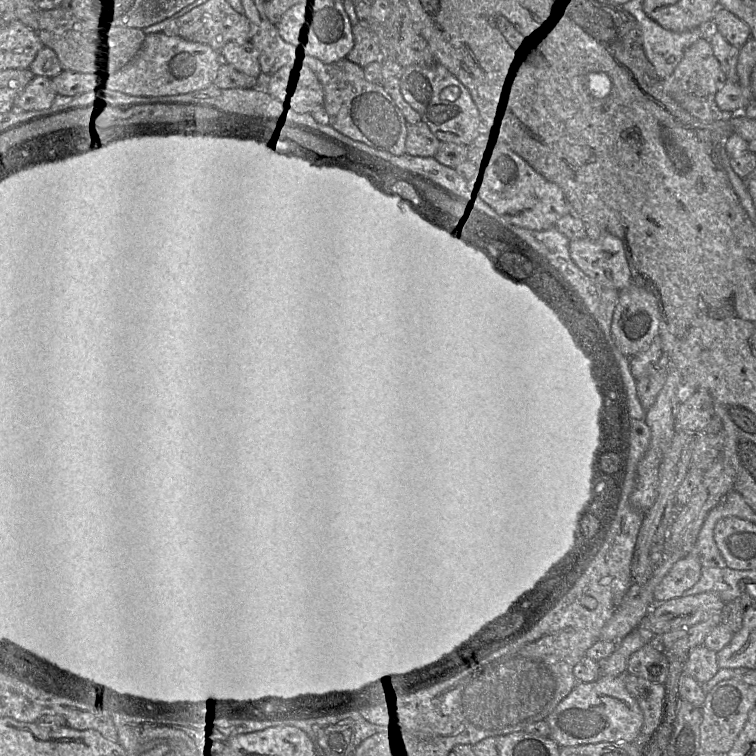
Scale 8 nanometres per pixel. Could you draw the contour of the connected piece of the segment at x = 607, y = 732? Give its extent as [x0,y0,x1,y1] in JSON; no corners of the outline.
[545,676,643,748]

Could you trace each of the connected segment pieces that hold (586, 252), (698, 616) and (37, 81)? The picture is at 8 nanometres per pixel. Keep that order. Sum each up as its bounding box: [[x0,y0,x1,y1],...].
[[570,233,633,291],[637,592,725,638],[15,76,58,110]]

